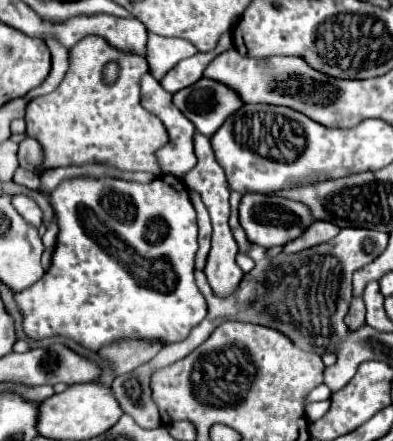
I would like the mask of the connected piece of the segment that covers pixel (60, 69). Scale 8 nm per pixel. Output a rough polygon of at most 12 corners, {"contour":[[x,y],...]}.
{"contour":[[56,38],[46,44],[52,70],[44,84],[24,96],[26,102],[54,92],[68,72],[68,50]]}

